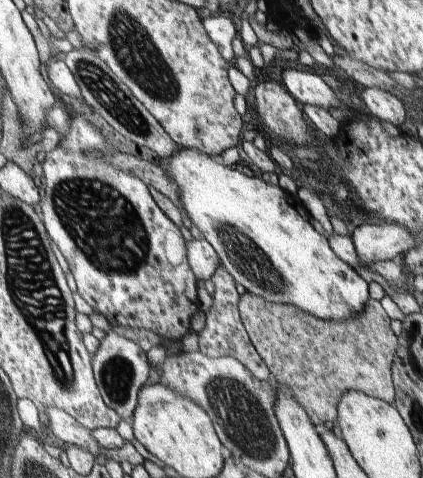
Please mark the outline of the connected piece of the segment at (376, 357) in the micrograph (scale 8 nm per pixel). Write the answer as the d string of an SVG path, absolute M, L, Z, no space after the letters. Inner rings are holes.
M246 291L240 296L239 313L244 327L250 336L252 345L264 360L278 386L288 386L295 398L304 406L311 422L318 426L328 421L335 423L337 419L337 401L340 396L350 390L358 390L366 395L392 403L394 387L392 387L392 363L398 349L398 338L390 326L391 317L384 311L380 301L369 299L361 314L350 316L345 320L320 319L307 311L302 311L294 304L269 302ZM286 365L290 379L280 379L280 369Z

